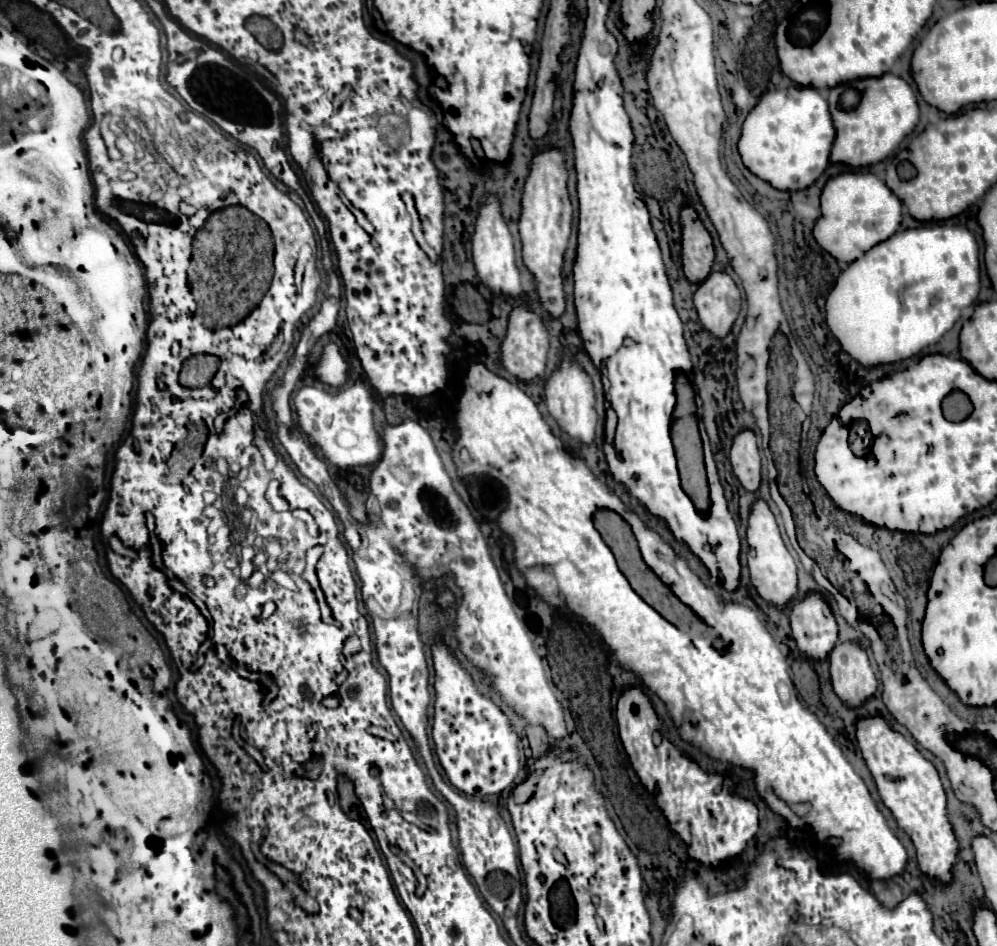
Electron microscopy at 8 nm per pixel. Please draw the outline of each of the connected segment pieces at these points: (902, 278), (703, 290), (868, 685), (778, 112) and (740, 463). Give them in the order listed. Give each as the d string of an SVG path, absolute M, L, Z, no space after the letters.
M918 227L896 231L888 241L872 247L864 257L850 263L838 277L826 299L826 323L842 349L864 369L910 359L924 347L938 343L960 319L962 309L972 305L980 291L978 245L966 227Z
M710 273L694 293L694 307L702 325L718 339L724 339L738 317L740 293L726 273Z
M838 643L828 657L832 687L844 705L864 705L878 689L868 655L856 643Z
M812 87L776 89L766 93L746 117L738 151L742 163L774 189L798 191L810 187L828 167L834 135L828 103L820 91Z
M742 431L736 435L730 451L730 463L742 487L750 493L756 493L760 489L760 455L752 431Z

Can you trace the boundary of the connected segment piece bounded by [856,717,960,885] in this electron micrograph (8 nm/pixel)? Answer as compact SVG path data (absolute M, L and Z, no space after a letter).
M882 717L860 719L856 739L884 805L892 811L900 829L910 835L916 847L920 871L940 883L952 883L952 867L958 861L960 845L954 833L954 825L948 819L946 793L936 767L928 759L924 759L910 741L906 741L900 733L892 731Z

